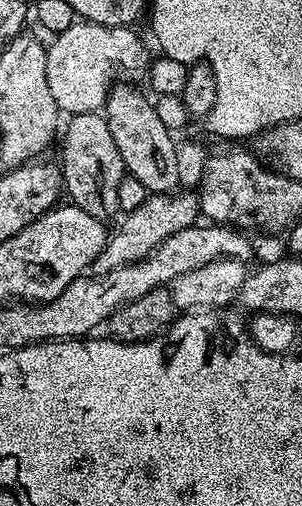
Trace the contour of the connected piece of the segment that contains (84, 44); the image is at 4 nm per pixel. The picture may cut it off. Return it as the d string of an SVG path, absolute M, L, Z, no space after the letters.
M75 22L50 40L46 48L48 90L52 90L52 98L63 113L98 112L106 103L117 72L126 82L138 82L134 80L141 76L143 79L149 73L152 54L134 31L133 27L109 28Z

